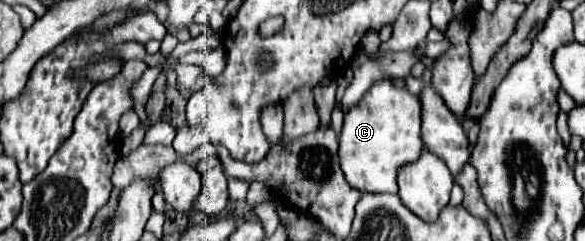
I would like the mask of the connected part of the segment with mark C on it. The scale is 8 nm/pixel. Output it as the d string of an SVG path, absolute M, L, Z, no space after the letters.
M391 80L375 82L367 90L363 100L345 114L343 130L339 136L339 158L341 158L341 168L351 188L357 188L361 192L375 192L375 194L377 192L397 194L399 168L419 160L423 148L425 144L421 140L421 102L417 96L409 94L405 88L393 86Z

